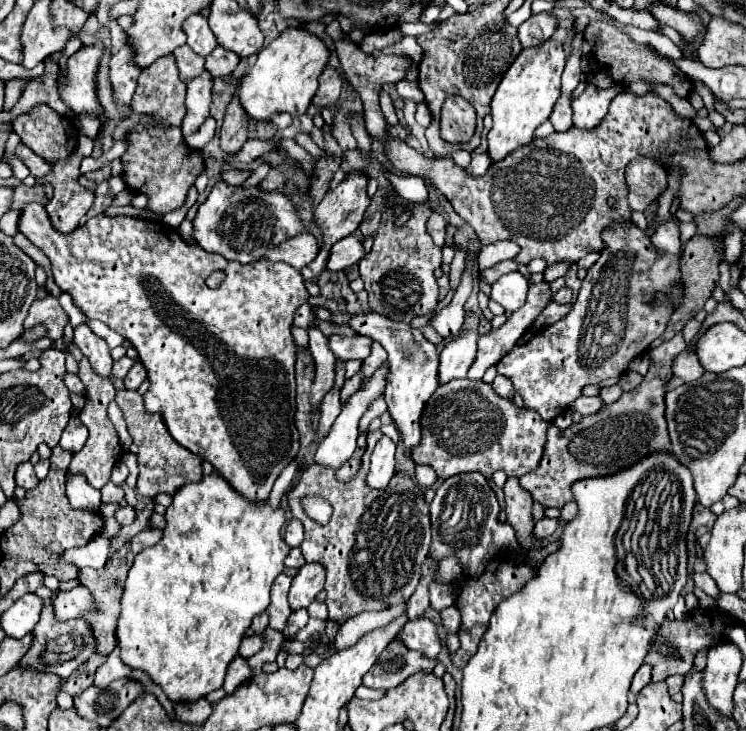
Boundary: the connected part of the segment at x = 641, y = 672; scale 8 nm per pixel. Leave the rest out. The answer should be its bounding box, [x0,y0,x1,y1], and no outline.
[631,664,653,694]

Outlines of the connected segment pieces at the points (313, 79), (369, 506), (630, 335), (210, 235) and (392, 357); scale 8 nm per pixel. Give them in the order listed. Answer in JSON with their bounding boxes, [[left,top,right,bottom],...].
[[239,26,329,120],[287,430,431,624],[497,222,681,422],[193,180,305,264],[349,312,439,454]]

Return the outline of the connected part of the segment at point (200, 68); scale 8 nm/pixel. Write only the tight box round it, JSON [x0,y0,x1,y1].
[173,44,205,82]

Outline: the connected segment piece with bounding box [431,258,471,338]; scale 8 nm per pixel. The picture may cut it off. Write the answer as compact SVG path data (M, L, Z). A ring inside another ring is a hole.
M467 258L467 266L461 278L461 284L451 300L449 306L445 306L443 310L439 310L435 314L435 318L431 320L431 326L437 330L443 338L449 338L449 334L457 334L457 330L461 330L461 322L463 322L463 304L467 302L471 294L471 262Z

